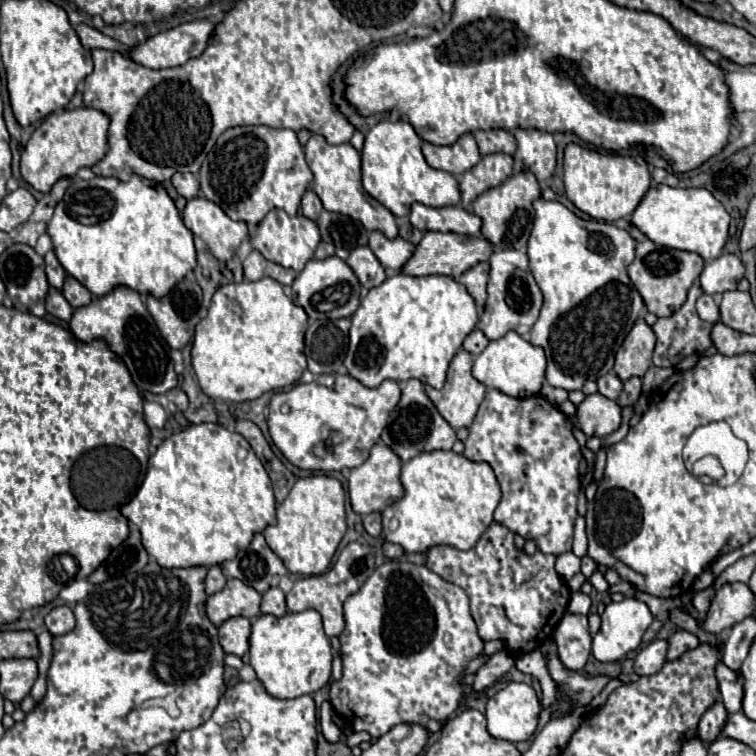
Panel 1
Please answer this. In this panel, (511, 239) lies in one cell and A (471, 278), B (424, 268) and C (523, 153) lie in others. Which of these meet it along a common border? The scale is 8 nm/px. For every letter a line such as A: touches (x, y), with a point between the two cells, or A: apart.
A: apart
B: touches (487, 241)
C: touches (531, 173)

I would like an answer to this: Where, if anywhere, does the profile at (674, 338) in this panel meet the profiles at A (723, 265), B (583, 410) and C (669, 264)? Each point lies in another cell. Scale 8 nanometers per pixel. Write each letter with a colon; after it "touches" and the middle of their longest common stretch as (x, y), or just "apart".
A: touches (699, 286)
B: apart
C: touches (681, 304)

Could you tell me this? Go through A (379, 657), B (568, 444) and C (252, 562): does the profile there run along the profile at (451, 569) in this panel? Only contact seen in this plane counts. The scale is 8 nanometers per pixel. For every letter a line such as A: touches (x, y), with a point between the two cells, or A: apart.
A: touches (467, 599)
B: touches (505, 526)
C: apart

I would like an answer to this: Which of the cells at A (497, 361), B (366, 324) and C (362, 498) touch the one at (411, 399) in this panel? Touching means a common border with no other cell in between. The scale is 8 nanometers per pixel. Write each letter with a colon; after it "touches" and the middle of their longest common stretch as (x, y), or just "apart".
A: apart
B: touches (415, 379)
C: touches (392, 450)

